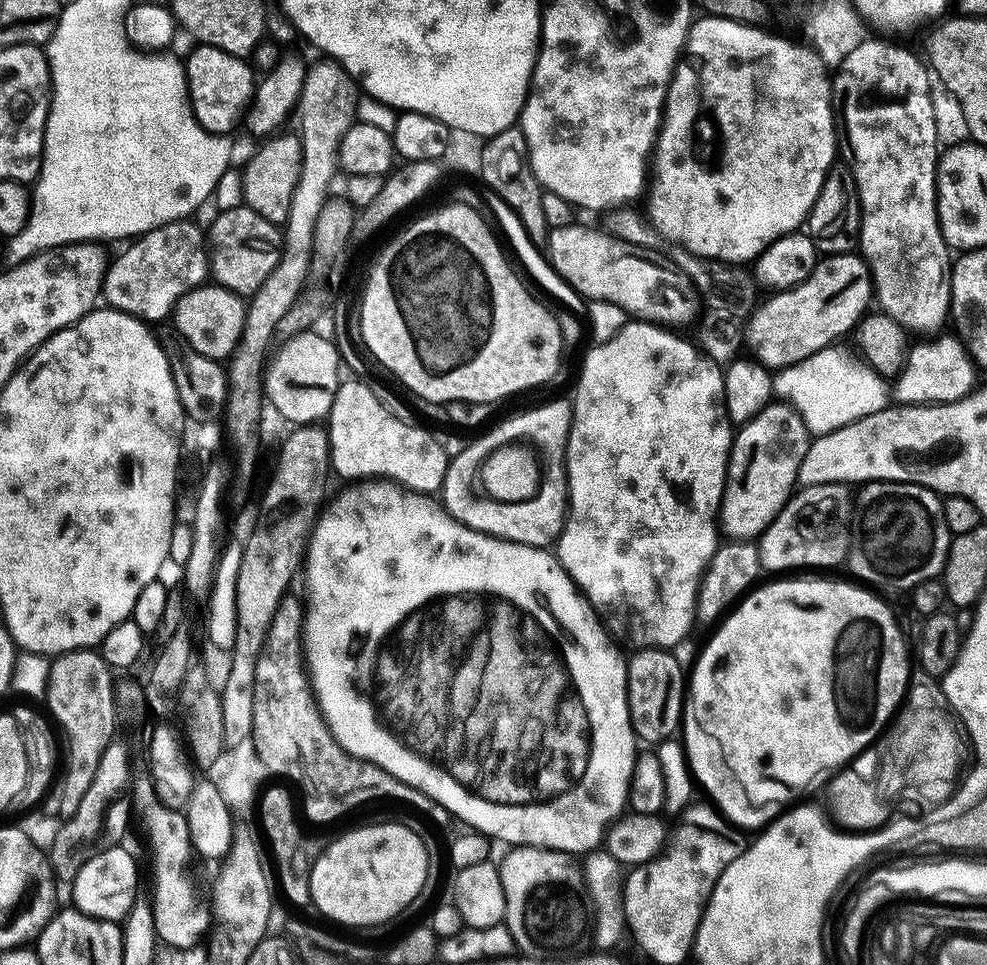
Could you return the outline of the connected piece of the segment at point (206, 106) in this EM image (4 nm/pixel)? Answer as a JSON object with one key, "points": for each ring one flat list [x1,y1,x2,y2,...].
{"points":[[197,43,195,47,184,64,184,72,188,75,188,101,192,103,192,112,206,131,231,133,231,128,235,124,239,125,244,113,248,111,252,94,256,90,258,80,255,75,252,77,253,65,247,59,226,50,218,50,209,44]]}

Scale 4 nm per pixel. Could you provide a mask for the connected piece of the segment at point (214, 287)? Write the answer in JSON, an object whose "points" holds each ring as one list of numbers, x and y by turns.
{"points":[[205,282,176,303,170,320,176,323,175,331,178,335,190,346,194,346,198,354,206,354,206,358,224,362,240,344,247,314,245,297,215,282]]}

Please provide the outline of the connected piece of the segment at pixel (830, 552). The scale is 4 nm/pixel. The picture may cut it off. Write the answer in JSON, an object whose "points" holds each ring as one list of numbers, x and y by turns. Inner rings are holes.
{"points":[[823,484,822,486,810,486,809,488,800,488,793,491,792,497,786,502,784,509,774,518,774,522,770,522,768,529,758,537,758,545,760,550,760,567,765,573,776,572,772,574,784,574,787,568,832,568,835,564,843,565,847,561,848,553,854,543,854,516,852,520,852,496,854,500,854,492,849,485,846,484]]}

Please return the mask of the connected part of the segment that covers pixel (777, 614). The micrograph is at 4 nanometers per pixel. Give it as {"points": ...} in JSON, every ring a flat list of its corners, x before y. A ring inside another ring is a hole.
{"points":[[776,578,773,584,764,584,761,588,759,586,753,587,751,591,747,593,719,621,716,633,708,640,708,645,700,652,700,657,696,660,696,665,693,666,692,672,690,668,690,679,686,684,686,699,684,701,684,711,682,713,682,743,684,751,688,754,688,767,692,769,692,774,697,785,700,784,706,791,712,795,711,803,715,805,717,809,727,819,731,820,733,824,739,826,741,829,749,830,748,828,756,828,755,830,763,829,765,826,772,823,781,812,785,811,789,806,795,805,799,798,805,791,814,792,822,787,822,789,830,782,833,776,840,771,843,767,847,767,848,764,853,762,881,732,887,729,891,719,896,715,899,707,904,702,904,694,908,691,908,678,910,675,910,663,908,664,908,644,904,641,904,632,900,629,900,624,896,621,896,616,875,596,875,591,869,590,867,587,861,586,859,583,851,582,847,584,844,580,784,580,788,578]]}

